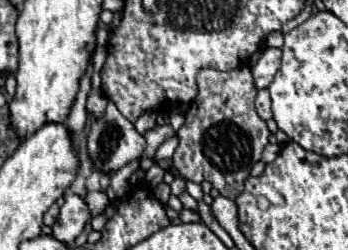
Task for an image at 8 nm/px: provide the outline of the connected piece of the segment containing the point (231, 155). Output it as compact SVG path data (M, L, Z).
M240 66L230 72L210 68L198 72L198 96L190 104L182 128L176 132L180 144L172 158L172 164L184 178L192 182L208 180L230 200L240 196L244 180L250 176L252 166L260 160L270 136L266 122L260 120L254 108L256 92L258 88L254 86L248 66Z

